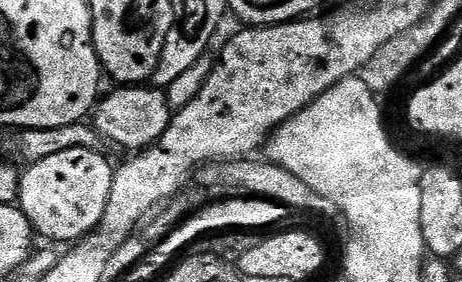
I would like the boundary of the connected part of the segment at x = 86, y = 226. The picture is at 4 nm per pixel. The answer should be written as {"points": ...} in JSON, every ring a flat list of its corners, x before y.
{"points":[[97,148,62,150,28,165,19,178,19,207,33,223,34,233,49,240,77,242,101,223,111,198,115,171,107,157]]}

